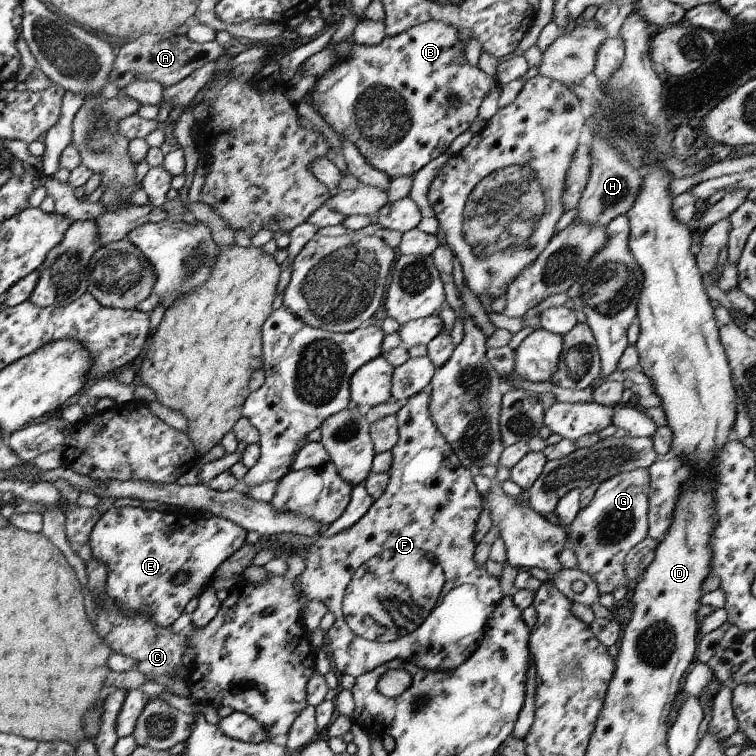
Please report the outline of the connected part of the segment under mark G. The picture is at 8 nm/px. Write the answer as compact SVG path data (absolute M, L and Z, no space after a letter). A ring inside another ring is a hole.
M637 468L633 471L622 473L600 483L594 498L588 506L581 508L575 519L566 527L569 549L576 555L578 570L588 573L596 583L599 596L612 593L618 587L630 586L630 580L625 573L626 555L642 542L649 531L649 484L651 476L647 469Z

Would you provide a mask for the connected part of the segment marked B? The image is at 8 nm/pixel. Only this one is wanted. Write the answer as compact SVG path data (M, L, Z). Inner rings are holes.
M430 19L422 24L414 25L404 32L399 32L396 36L386 35L383 40L376 45L361 45L354 42L352 38L336 43L333 48L337 56L340 58L336 61L323 75L320 75L313 90L309 89L309 93L305 100L318 110L320 116L327 121L328 126L339 136L340 139L353 142L353 145L359 150L359 153L366 159L369 165L372 165L380 172L386 173L391 179L398 177L412 177L421 168L424 168L428 162L438 158L443 152L448 150L452 141L460 136L463 132L474 129L478 123L478 108L484 100L484 96L492 89L498 86L496 77L490 76L482 71L478 65L471 66L465 57L463 44L459 37L459 32L444 21ZM450 97L456 97L458 100L452 101Z

